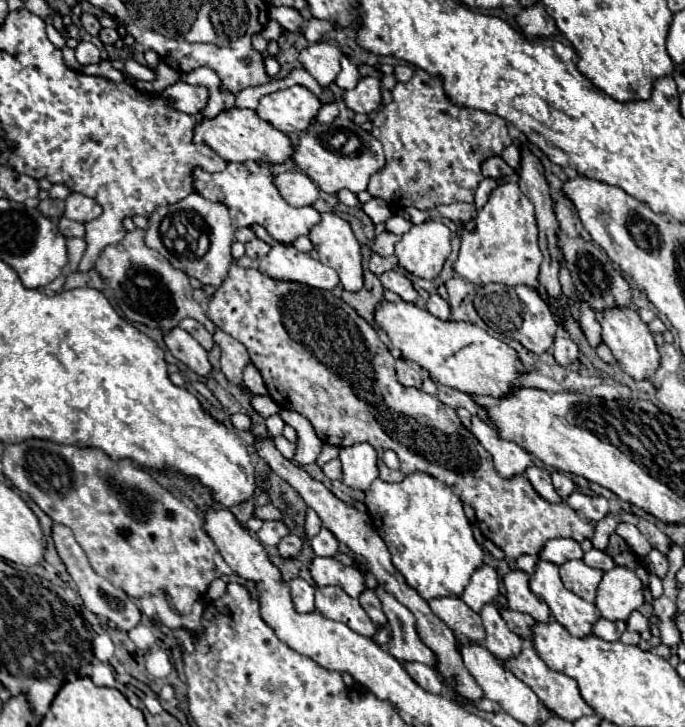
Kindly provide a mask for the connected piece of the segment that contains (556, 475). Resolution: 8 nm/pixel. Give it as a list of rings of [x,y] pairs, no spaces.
[[[554,471],[552,473],[552,483],[554,483],[554,489],[558,491],[558,495],[560,497],[568,497],[572,491],[574,491],[574,483],[572,483],[572,479],[568,477],[568,475],[564,475],[564,473],[560,473],[560,471]]]

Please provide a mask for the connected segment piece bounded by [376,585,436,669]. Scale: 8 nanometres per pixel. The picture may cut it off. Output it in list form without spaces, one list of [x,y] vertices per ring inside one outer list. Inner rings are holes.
[[[380,585],[376,589],[376,593],[382,601],[384,615],[388,617],[388,625],[390,625],[390,631],[392,631],[388,653],[394,659],[398,659],[400,663],[418,661],[418,663],[424,663],[424,665],[436,669],[436,655],[418,637],[414,615],[402,603],[398,603],[394,599],[394,595],[386,593]]]

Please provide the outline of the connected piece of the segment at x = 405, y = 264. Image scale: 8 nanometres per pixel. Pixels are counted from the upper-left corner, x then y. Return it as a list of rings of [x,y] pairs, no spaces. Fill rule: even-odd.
[[[432,219],[414,225],[396,243],[394,255],[398,257],[398,265],[408,273],[434,279],[450,255],[450,229],[442,221]]]

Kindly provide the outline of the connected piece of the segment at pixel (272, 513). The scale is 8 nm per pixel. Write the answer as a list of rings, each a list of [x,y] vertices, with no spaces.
[[[268,503],[268,505],[264,505],[264,507],[254,507],[254,511],[252,511],[250,517],[262,519],[262,521],[268,521],[268,519],[276,519],[276,521],[280,521],[280,519],[282,519],[282,511],[280,511],[280,507]]]

